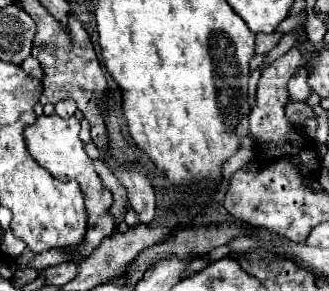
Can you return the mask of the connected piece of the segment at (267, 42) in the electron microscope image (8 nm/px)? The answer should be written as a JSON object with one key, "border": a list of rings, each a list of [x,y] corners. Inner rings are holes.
{"border":[[[272,32],[272,34],[256,34],[256,54],[266,54],[270,52],[270,48],[274,48],[274,44],[278,44],[278,40],[282,38],[282,32]]]}

